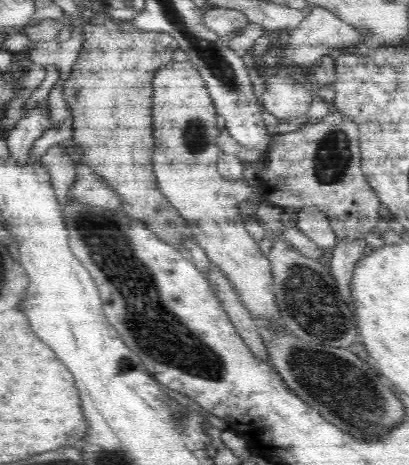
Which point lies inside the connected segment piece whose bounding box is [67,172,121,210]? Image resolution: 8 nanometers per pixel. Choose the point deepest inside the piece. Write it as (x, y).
(90, 188)

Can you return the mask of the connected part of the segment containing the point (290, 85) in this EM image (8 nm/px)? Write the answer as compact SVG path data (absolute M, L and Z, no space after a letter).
M279 73L266 81L261 103L276 119L288 120L307 115L313 99L307 91L306 84Z

